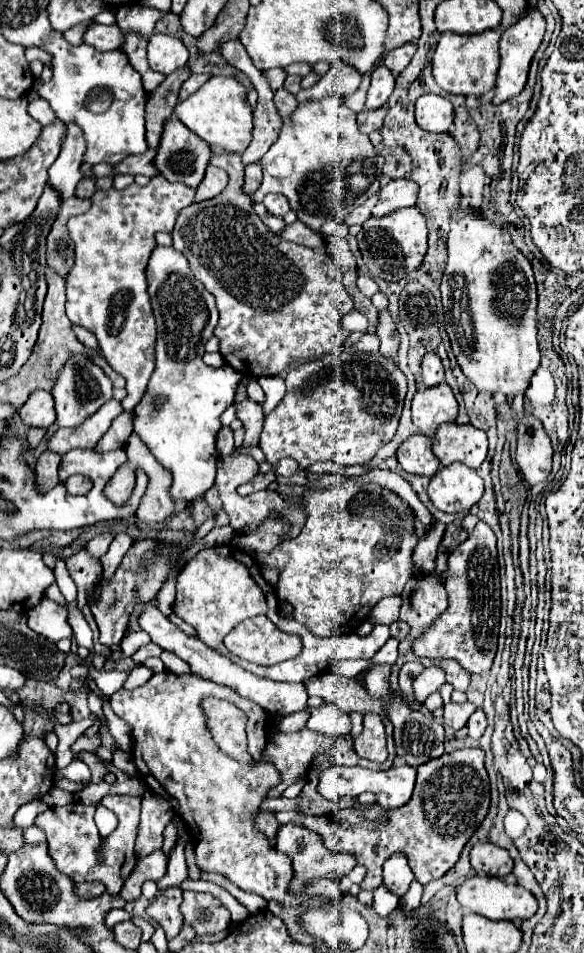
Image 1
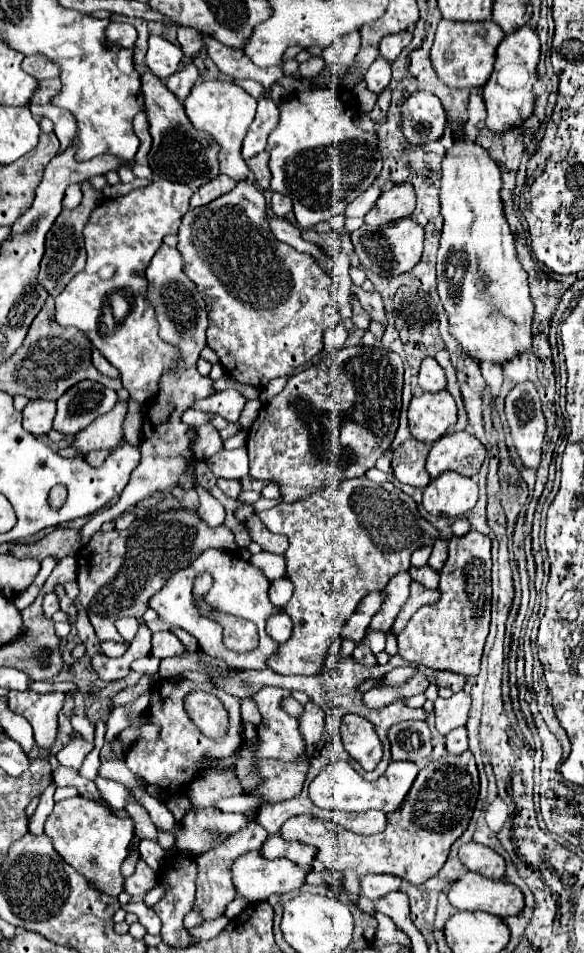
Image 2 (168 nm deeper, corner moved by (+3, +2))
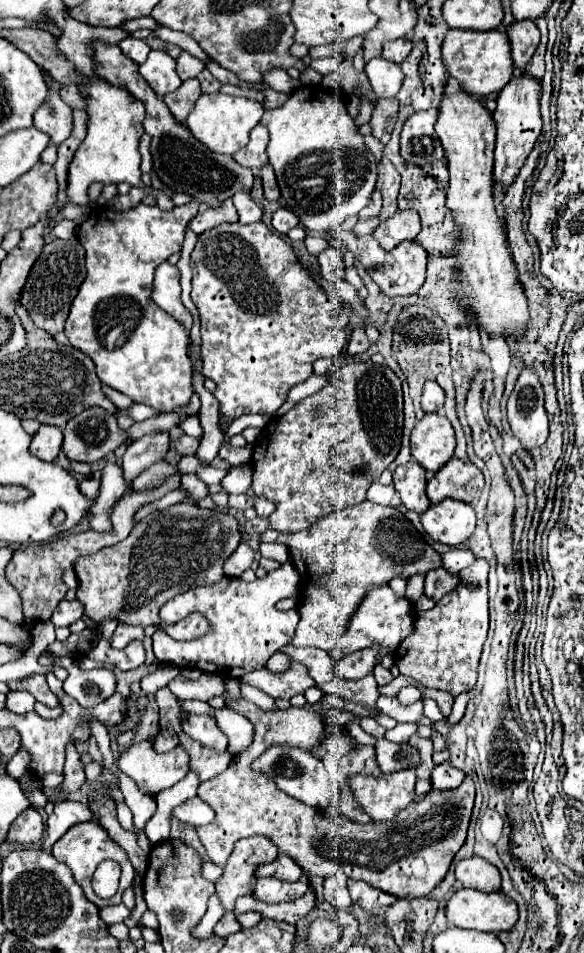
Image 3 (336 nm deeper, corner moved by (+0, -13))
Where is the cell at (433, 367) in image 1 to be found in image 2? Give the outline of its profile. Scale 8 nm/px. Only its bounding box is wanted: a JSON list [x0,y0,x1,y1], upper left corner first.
[418,357,446,393]

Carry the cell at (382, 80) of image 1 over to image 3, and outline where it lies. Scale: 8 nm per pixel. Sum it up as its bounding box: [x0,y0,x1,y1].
[365,58,403,98]

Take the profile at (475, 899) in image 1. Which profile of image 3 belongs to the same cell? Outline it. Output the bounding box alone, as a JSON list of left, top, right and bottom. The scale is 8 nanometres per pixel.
[447,890,519,934]

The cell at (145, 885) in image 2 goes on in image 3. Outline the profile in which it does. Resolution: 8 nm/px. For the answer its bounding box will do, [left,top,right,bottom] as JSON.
[99,904,130,924]

